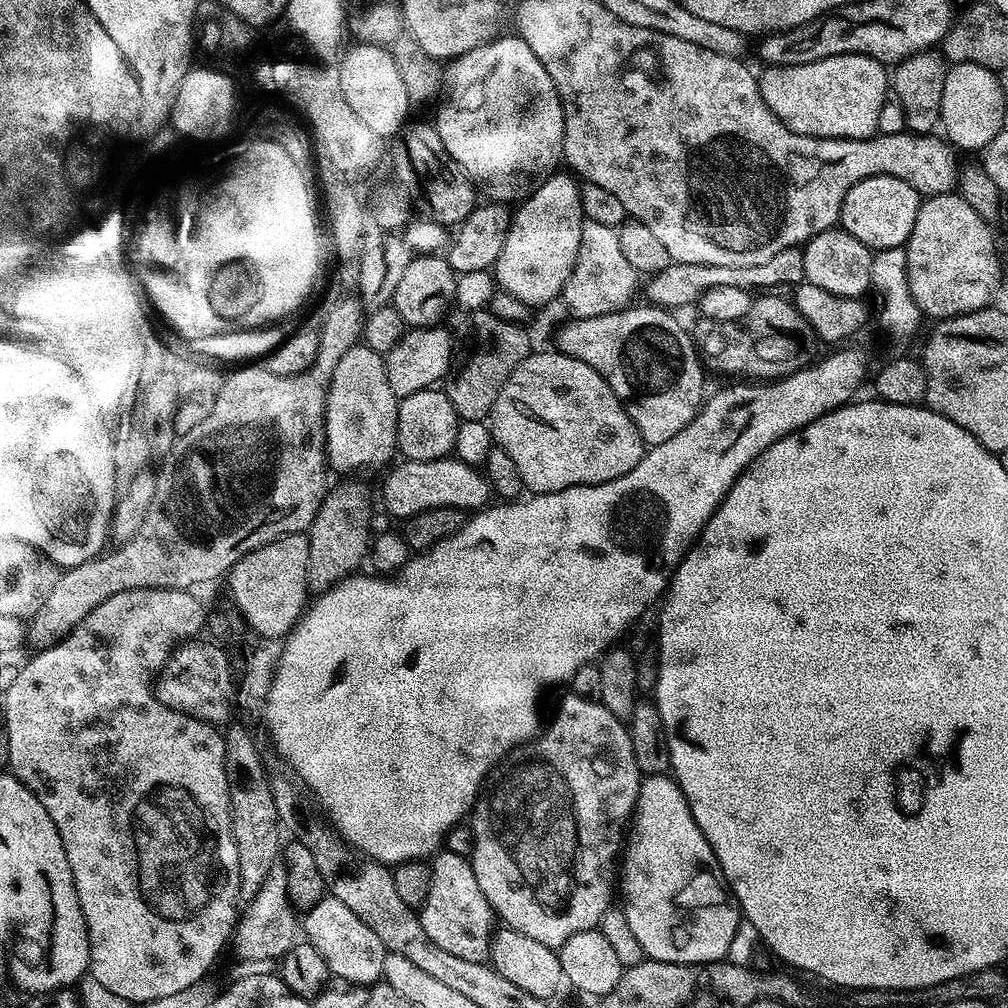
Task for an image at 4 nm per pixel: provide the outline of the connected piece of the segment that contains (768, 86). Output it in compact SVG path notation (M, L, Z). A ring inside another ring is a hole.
M844 54L806 62L798 66L768 66L759 73L760 93L764 101L791 132L800 136L818 136L822 140L866 140L877 135L878 114L890 96L890 72L885 65L862 54Z

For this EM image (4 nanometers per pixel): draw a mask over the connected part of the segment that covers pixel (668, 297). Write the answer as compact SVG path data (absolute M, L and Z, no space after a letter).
M799 247L787 248L782 254L776 254L770 262L762 262L762 266L738 266L737 268L710 266L709 264L677 264L673 262L660 273L653 275L647 282L649 284L645 288L643 285L642 292L648 295L647 303L649 305L665 310L677 310L676 308L684 308L687 304L695 305L708 290L714 290L722 286L738 286L749 290L784 290L780 288L789 287L788 289L791 289L797 284L803 284L805 283L804 254Z

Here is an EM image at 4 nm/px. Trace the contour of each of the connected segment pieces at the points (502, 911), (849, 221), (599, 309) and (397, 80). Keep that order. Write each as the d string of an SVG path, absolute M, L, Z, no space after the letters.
M567 694L560 700L560 705L556 708L556 717L552 721L547 721L546 727L535 738L515 747L491 772L488 773L488 778L484 782L484 787L480 789L480 795L476 797L476 804L470 813L470 827L474 834L474 850L470 857L472 862L472 869L474 870L474 878L478 878L478 886L482 886L482 894L486 894L486 902L490 902L493 913L497 917L504 919L503 923L507 927L513 928L518 934L526 934L526 938L534 938L534 942L542 942L542 946L558 950L566 942L566 938L572 937L574 934L582 934L582 930L590 930L599 925L602 914L613 903L612 892L614 896L614 889L618 884L618 857L622 852L622 845L626 840L626 829L629 827L633 812L636 811L636 799L640 793L640 782L642 775L638 768L638 763L635 762L634 746L631 745L631 734L629 732L629 725L623 720L619 720L614 714L610 714L610 710L600 703L599 699L589 698L587 696L580 696L577 694Z
M871 176L848 191L840 207L839 227L854 234L867 248L901 248L908 243L922 203L920 193L893 176Z
M585 219L584 225L582 226L582 242L578 246L576 265L562 293L562 301L564 300L565 306L572 311L571 315L576 318L594 318L602 314L621 312L621 310L629 307L633 303L632 295L638 292L636 280L638 280L637 272L633 266L630 266L625 255L622 254L617 229L611 228L610 226L602 226L602 222Z
M353 43L343 53L340 61L340 85L346 102L374 134L389 138L405 127L410 105L406 98L406 86L398 75L398 65L394 62L391 51L379 44Z

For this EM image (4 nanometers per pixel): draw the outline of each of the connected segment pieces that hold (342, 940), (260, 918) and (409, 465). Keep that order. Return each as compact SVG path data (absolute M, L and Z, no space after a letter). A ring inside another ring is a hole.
M325 895L314 907L307 909L302 916L302 932L304 936L308 935L305 936L307 943L322 954L322 962L326 962L329 973L335 979L371 986L383 977L386 949L378 934L374 934L374 930L370 930L370 926L366 926L354 910L338 902L338 898Z
M279 860L270 868L266 880L256 896L249 901L249 908L239 921L236 938L242 941L243 959L281 959L297 943L300 934L300 918L289 896L289 874L286 862Z
M455 458L404 460L400 462L400 465L398 464L395 465L396 470L384 486L385 505L383 504L383 507L393 517L407 518L435 508L480 510L489 503L488 488L490 492L490 481L479 467Z

